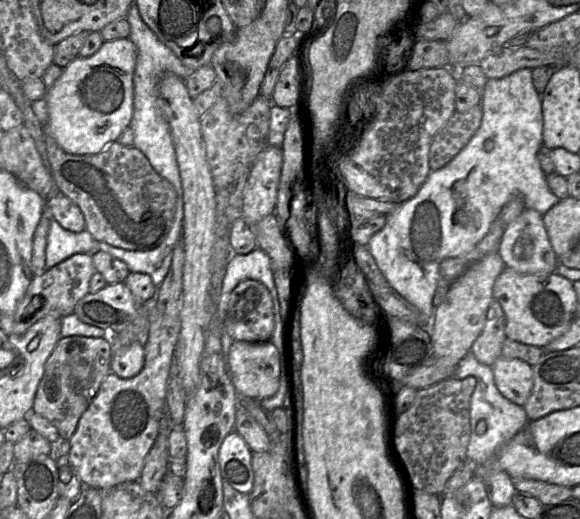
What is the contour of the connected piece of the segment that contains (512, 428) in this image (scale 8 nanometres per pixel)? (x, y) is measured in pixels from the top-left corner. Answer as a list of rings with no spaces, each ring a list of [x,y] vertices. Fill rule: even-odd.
[[[468,353],[458,363],[452,376],[458,379],[467,377],[476,379],[470,400],[470,438],[466,456],[474,460],[478,465],[484,465],[494,457],[504,444],[529,423],[529,419],[523,406],[509,401],[500,393],[494,382],[492,366],[480,363],[471,353]],[[480,420],[485,420],[487,424],[486,432],[483,434],[478,434],[475,430]]]

